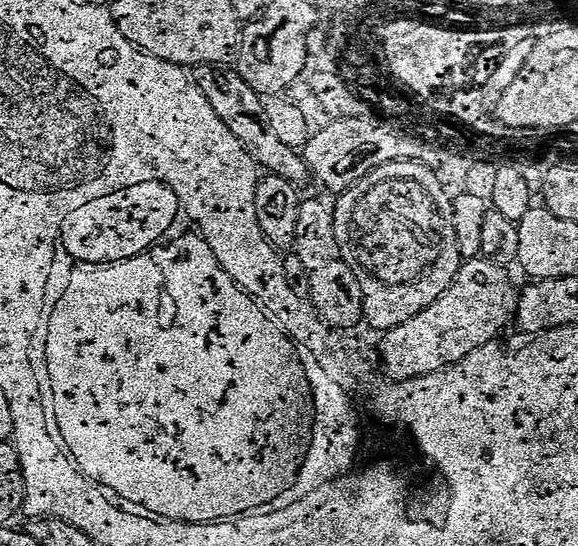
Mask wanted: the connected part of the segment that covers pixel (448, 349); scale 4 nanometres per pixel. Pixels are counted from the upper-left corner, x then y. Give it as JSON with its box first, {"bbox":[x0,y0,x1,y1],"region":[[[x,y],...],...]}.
{"bbox":[381,260,519,376],"region":[[[466,260],[455,275],[453,286],[447,291],[443,291],[443,295],[439,299],[435,299],[435,303],[431,303],[431,307],[419,311],[419,315],[407,319],[407,323],[399,323],[399,327],[388,330],[382,336],[385,337],[381,341],[382,355],[393,359],[395,366],[407,368],[408,374],[422,376],[444,369],[447,365],[453,365],[454,362],[461,361],[462,358],[469,355],[471,351],[490,344],[496,338],[493,336],[504,327],[505,320],[508,317],[510,320],[511,310],[519,296],[518,290],[516,288],[513,290],[513,285],[505,273],[508,272],[493,261]]]}

